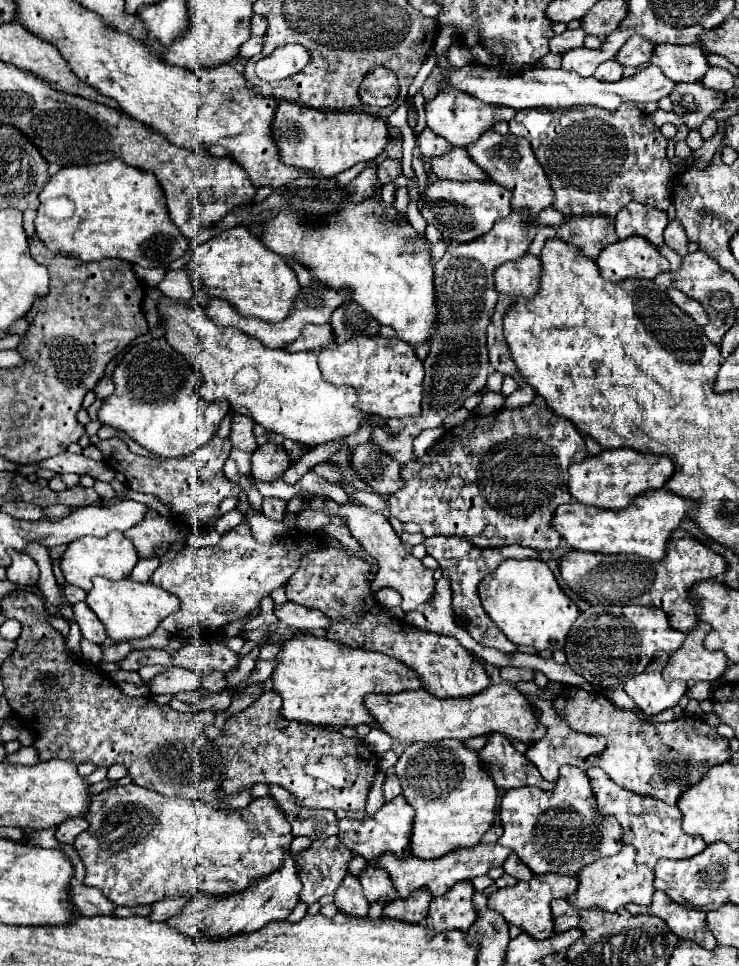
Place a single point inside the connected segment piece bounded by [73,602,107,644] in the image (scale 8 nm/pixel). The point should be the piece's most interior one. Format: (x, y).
(91, 628)

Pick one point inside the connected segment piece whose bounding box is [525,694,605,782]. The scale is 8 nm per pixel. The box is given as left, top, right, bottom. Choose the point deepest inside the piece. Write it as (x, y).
(561, 745)

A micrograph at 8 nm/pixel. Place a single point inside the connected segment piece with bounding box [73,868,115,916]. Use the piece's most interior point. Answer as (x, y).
(90, 901)

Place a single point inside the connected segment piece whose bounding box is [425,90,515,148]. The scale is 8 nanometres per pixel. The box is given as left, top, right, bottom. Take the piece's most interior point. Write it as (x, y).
(459, 118)

